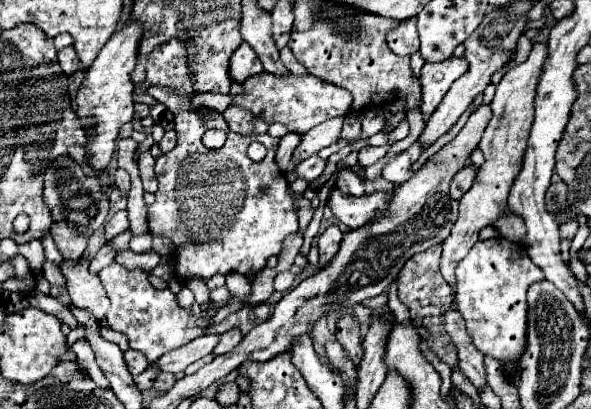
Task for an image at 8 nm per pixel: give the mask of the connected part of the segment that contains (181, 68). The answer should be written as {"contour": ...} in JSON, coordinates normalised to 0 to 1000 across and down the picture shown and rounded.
{"contour":[[[299,93],[269,108],[249,142],[249,196],[245,205],[228,210],[232,230],[249,225],[252,210],[283,210],[303,230],[320,230],[327,210],[327,186],[316,161],[313,108]]]}

